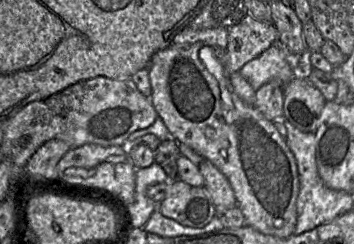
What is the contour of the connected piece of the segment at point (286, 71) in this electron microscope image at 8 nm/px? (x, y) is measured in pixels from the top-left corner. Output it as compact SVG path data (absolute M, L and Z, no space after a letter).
M277 42L247 62L239 72L254 91L270 81L277 81L283 87L295 77L293 70L299 62L300 56L288 54Z

